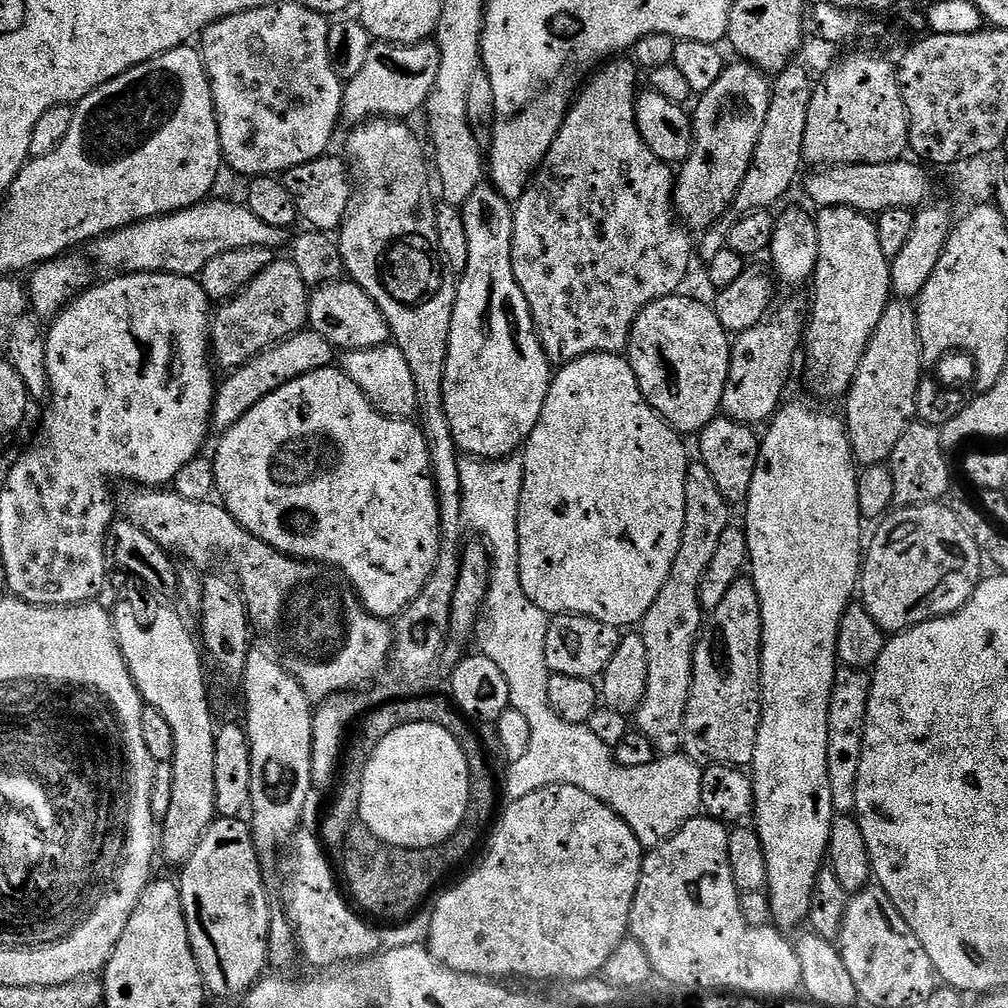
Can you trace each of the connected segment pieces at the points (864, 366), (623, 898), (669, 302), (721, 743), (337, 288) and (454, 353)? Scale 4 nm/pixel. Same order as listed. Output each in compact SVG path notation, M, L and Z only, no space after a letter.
M893 299L885 308L852 380L852 387L846 393L848 416L844 421L857 465L887 463L902 434L917 419L918 408L912 405L912 388L922 387L916 381L920 351L917 309L907 299Z
M569 784L546 786L534 794L526 794L526 798L511 801L507 806L509 808L505 812L503 809L495 821L495 824L497 822L496 833L492 836L492 845L489 846L484 861L457 888L450 889L437 902L436 913L432 916L432 929L428 932L428 940L426 939L427 947L446 967L485 978L534 976L561 982L582 980L603 973L606 962L614 954L616 947L629 935L628 923L632 913L632 903L638 890L646 849L638 842L634 830L630 830L630 826L610 805L586 794L586 790L578 790L578 786Z
M684 295L664 296L640 311L640 317L634 322L632 333L628 336L626 359L638 378L648 405L660 413L677 432L698 434L721 411L720 403L732 361L732 340L729 331L716 317L715 307L708 305L707 308L702 301L691 300Z
M741 578L726 590L723 607L718 613L718 638L704 645L702 658L696 661L696 673L692 675L692 689L684 715L682 748L690 759L710 764L751 765L758 742L762 701L760 699L760 599L751 579Z
M355 282L326 283L317 287L311 293L308 302L308 324L311 331L324 336L332 346L340 348L376 348L384 339L388 340L390 336L387 321L381 316L380 309L376 307L376 302L368 296L366 290Z
M482 182L470 194L472 204L462 205L464 224L462 231L467 244L466 263L459 273L456 301L453 306L453 318L450 322L448 356L444 365L444 408L448 423L447 431L452 431L461 453L483 458L499 460L513 455L512 452L527 441L536 425L536 416L520 416L520 408L532 407L539 410L544 406L544 397L548 394L548 385L554 375L548 355L540 341L540 333L532 320L532 311L522 294L522 286L514 278L512 265L512 239L516 229L513 205L496 191L491 183Z

